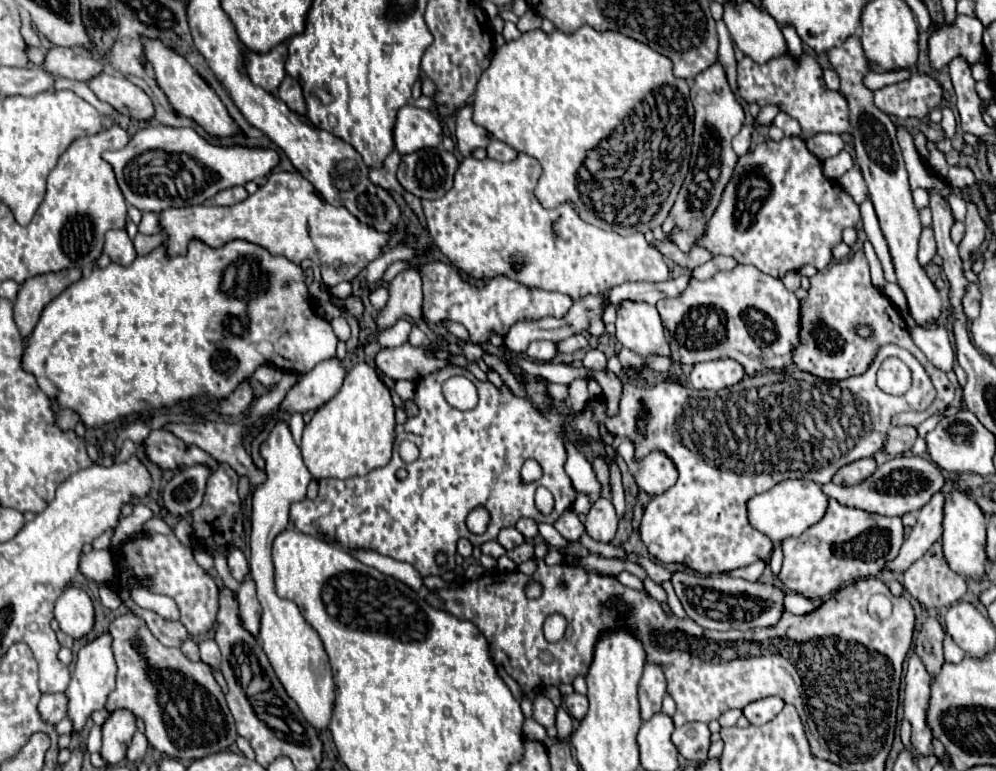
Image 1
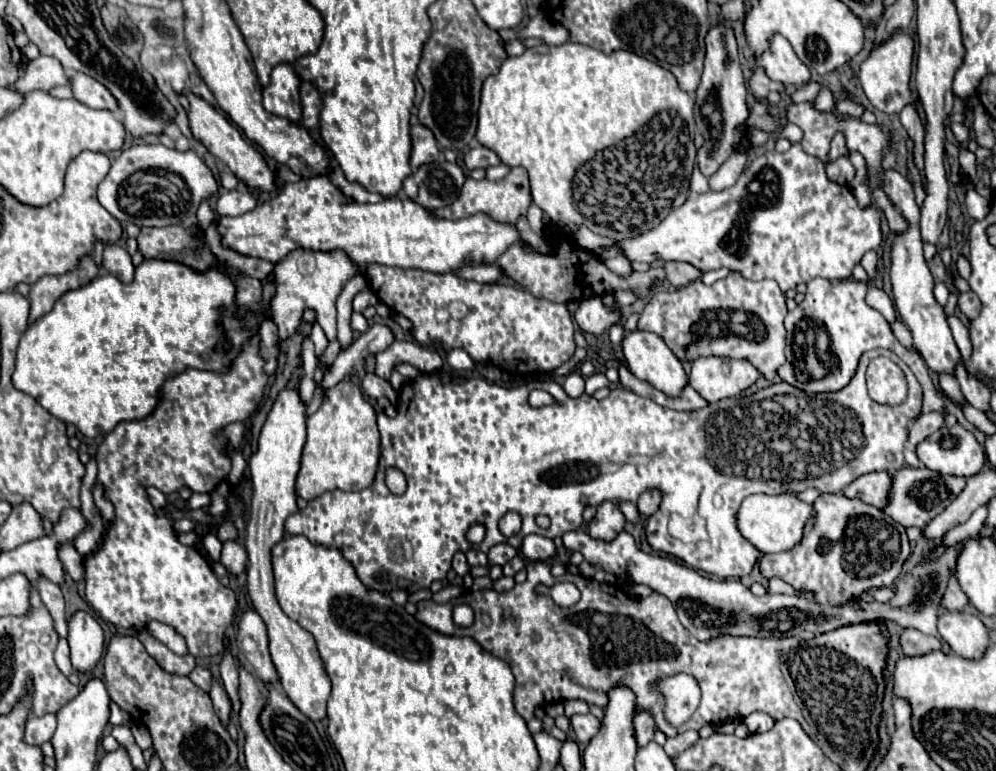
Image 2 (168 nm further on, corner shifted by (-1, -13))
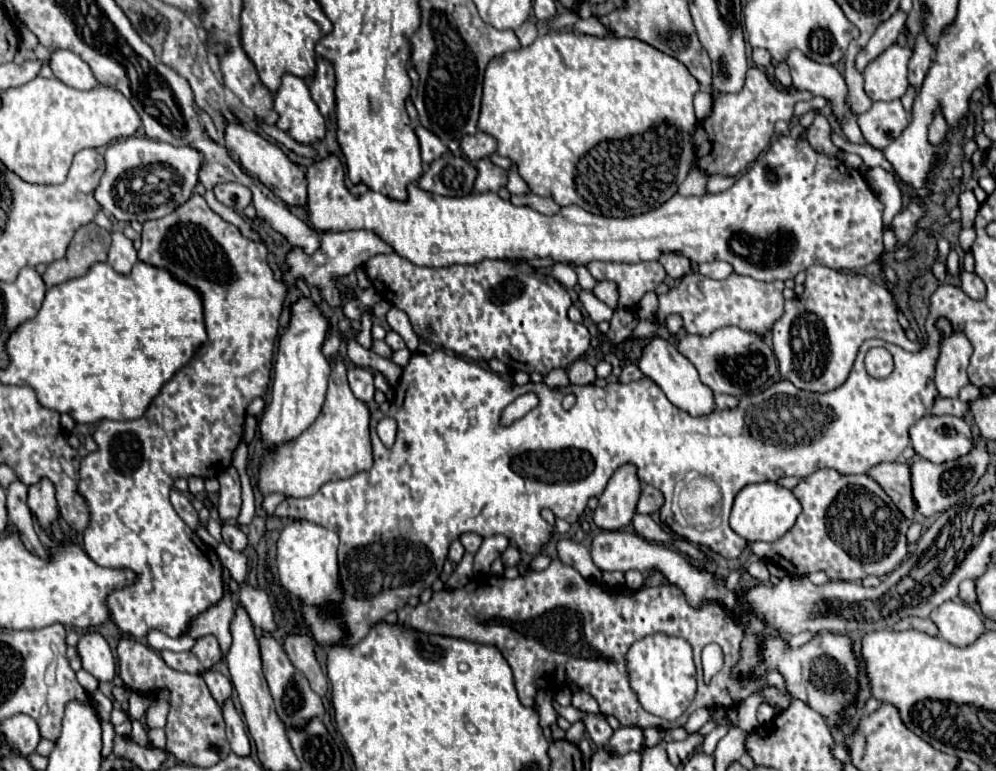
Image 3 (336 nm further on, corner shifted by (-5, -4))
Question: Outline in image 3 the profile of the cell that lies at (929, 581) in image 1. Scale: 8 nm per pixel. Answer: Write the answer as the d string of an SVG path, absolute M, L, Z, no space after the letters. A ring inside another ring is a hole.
M967 579L967 581L963 581L961 583L961 587L959 587L959 597L965 601L965 603L975 603L977 601L977 593L975 593L975 581L971 581L971 579Z

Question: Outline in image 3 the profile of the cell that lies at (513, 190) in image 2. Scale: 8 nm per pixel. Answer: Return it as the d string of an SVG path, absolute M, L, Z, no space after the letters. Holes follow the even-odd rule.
M481 159L477 163L477 179L475 179L475 191L499 191L503 185L507 185L507 171L493 165L489 159Z

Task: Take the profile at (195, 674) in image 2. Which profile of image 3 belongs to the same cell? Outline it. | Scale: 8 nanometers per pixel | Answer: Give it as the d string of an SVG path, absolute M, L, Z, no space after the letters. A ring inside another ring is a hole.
M205 671L203 673L203 679L205 679L205 683L207 683L207 687L209 687L209 691L211 691L211 695L213 695L213 699L219 703L219 705L223 705L227 699L231 699L231 681L227 679L227 677L223 677L221 673L217 673L217 671Z

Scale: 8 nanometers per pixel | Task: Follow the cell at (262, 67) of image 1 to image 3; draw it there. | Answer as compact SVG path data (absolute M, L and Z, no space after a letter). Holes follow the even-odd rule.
M283 77L281 89L273 101L273 109L279 115L275 125L291 135L297 143L313 145L325 137L325 119L315 107L309 87L301 77Z

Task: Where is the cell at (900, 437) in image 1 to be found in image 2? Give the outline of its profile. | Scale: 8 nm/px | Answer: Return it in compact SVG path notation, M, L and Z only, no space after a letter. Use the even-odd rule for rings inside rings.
M929 412L929 414L919 416L919 420L915 420L909 426L909 444L917 446L927 436L937 432L941 426L943 426L943 414L939 414L939 412Z

